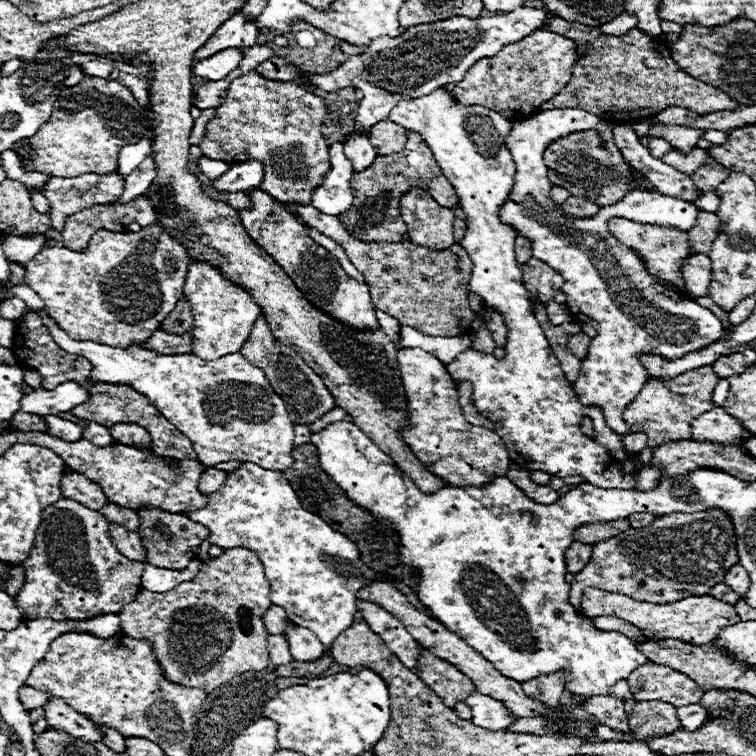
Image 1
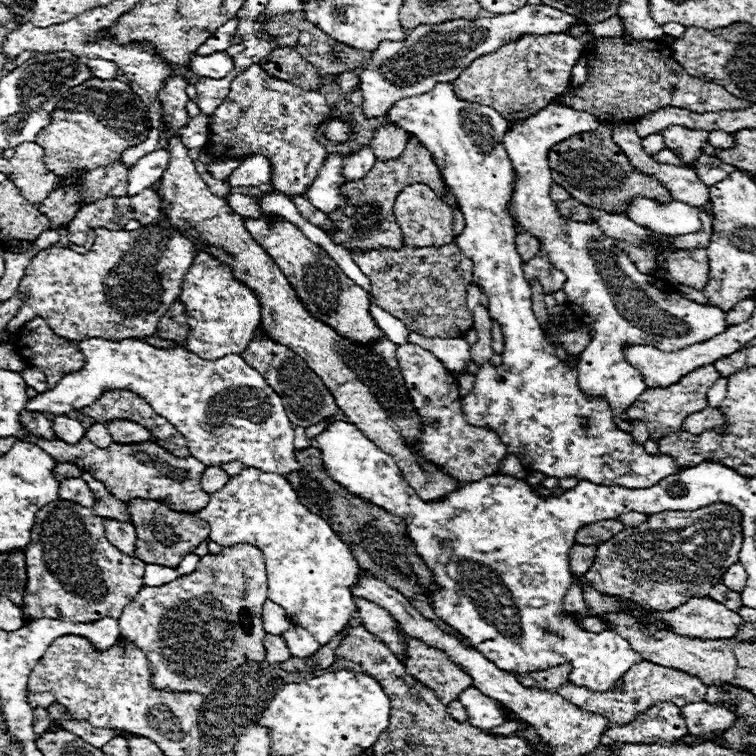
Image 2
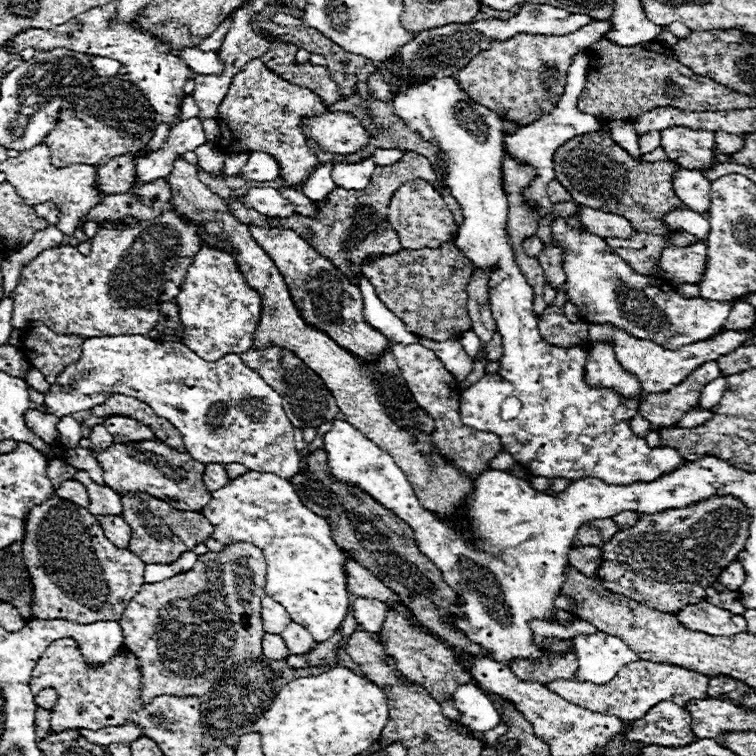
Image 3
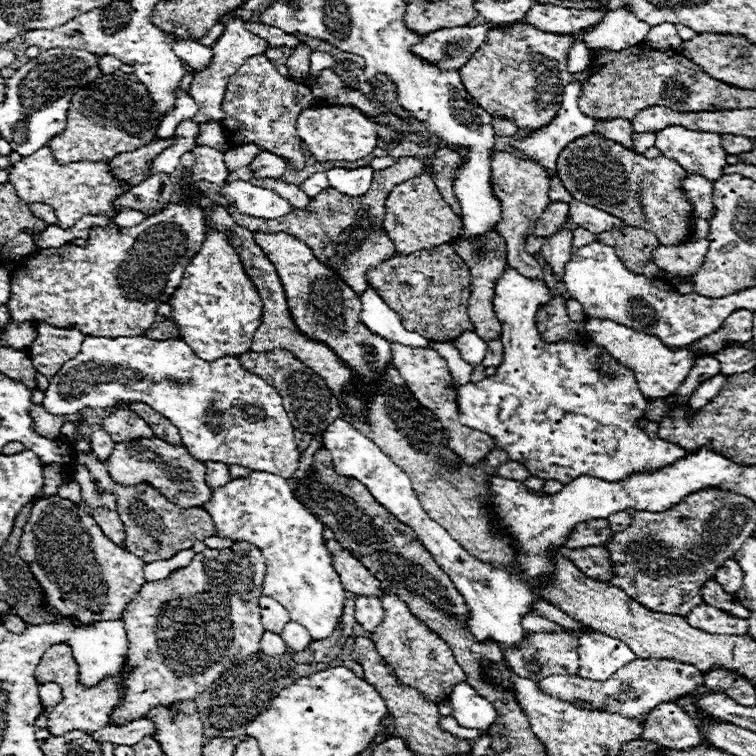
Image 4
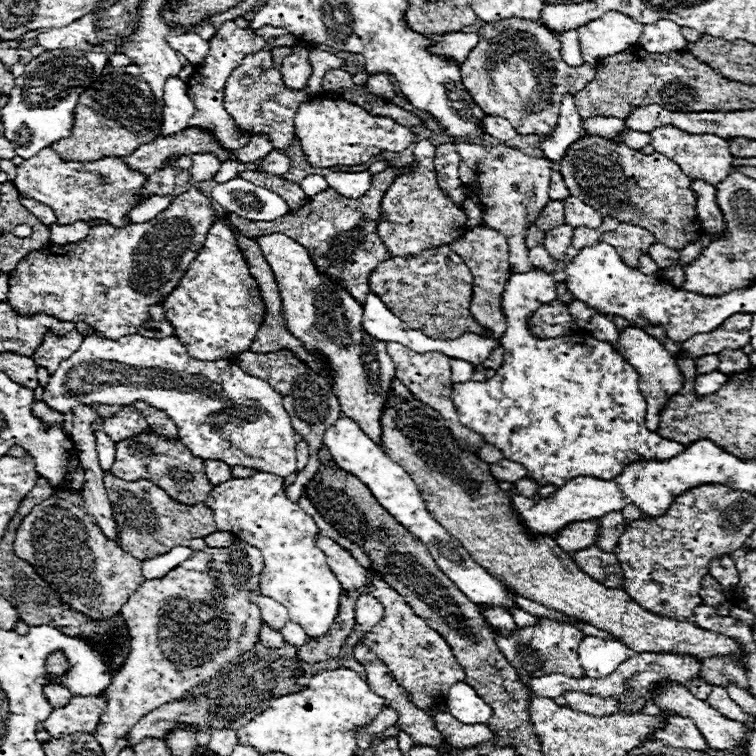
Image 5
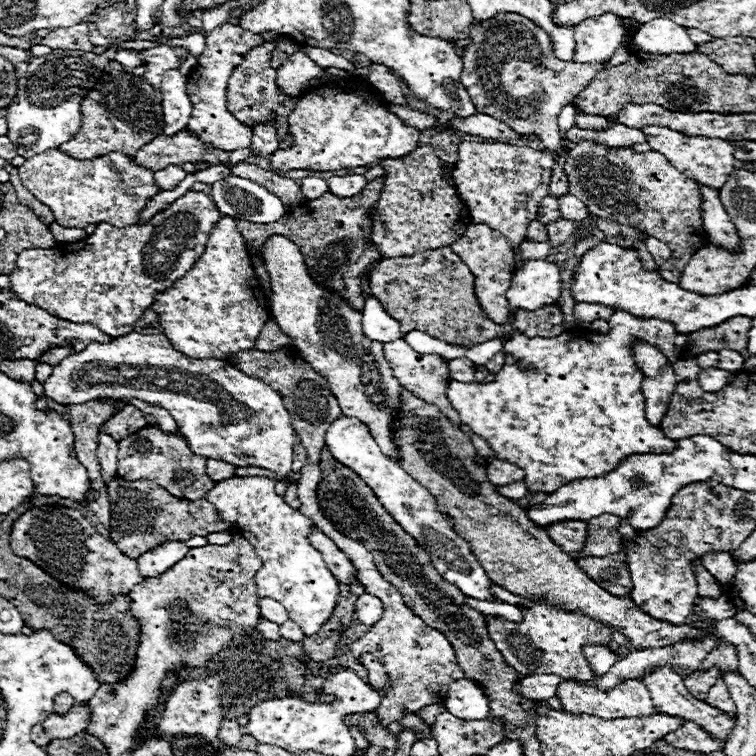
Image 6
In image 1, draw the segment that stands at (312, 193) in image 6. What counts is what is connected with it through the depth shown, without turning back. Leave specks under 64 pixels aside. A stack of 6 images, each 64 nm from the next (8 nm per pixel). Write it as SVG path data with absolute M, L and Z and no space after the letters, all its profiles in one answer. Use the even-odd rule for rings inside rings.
M336 142L330 148L330 172L322 180L322 184L312 194L312 206L324 214L338 216L352 204L352 166L342 152L342 144Z

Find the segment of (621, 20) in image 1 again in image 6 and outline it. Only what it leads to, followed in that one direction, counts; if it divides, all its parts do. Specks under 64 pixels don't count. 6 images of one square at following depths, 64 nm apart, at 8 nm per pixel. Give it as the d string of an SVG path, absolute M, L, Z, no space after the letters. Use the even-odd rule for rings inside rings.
M500 12L490 20L482 20L470 30L470 40L472 42L462 50L462 86L470 94L476 110L492 114L492 118L508 124L518 134L540 134L540 140L544 140L550 152L562 148L556 122L560 110L570 104L602 68L624 64L630 58L628 48L620 48L604 64L556 60L548 34L514 12Z

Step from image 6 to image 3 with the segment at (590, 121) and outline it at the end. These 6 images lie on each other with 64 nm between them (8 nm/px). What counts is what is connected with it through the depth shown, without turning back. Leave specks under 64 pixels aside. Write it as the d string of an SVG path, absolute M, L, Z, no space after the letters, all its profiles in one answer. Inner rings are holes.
M612 120L610 124L606 124L606 130L612 136L612 140L618 142L618 146L622 146L630 154L634 154L634 158L642 158L642 154L638 150L638 134L636 134L632 122L624 122L624 120L614 122Z

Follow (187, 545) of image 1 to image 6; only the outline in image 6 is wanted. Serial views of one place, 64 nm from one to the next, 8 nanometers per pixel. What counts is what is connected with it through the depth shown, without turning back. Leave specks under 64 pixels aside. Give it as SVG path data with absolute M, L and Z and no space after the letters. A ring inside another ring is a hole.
M116 480L108 484L108 498L112 506L110 538L130 558L138 558L144 550L160 546L168 540L190 540L192 536L208 536L212 532L236 534L230 522L220 520L220 514L212 502L204 500L180 500L168 494L162 486L152 480Z

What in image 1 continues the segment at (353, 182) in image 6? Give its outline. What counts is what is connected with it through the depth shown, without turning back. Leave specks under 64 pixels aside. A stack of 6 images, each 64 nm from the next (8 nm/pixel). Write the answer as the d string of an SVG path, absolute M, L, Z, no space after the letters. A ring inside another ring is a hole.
M362 134L362 136L352 136L344 144L344 154L352 162L354 172L362 172L362 170L366 170L374 162L376 148L370 144L370 138Z

